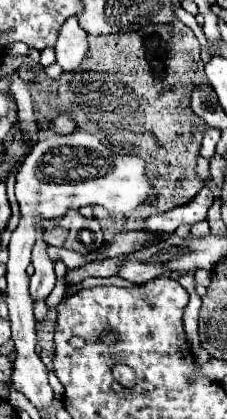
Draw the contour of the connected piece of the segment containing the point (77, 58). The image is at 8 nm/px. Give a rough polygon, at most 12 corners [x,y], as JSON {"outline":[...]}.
{"outline":[[75,17],[63,23],[55,43],[57,63],[79,71],[89,55],[87,33]]}

